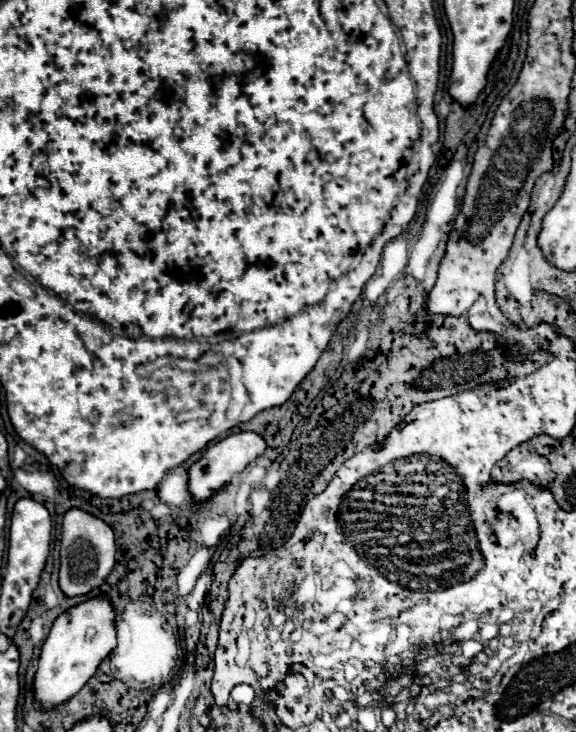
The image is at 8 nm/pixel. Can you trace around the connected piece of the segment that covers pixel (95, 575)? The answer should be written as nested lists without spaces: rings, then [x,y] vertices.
[[[70,509],[64,515],[64,523],[62,523],[60,559],[62,559],[62,565],[60,565],[58,583],[66,597],[88,595],[90,591],[98,589],[106,581],[106,577],[112,573],[116,563],[116,545],[114,545],[112,527],[82,509]]]

